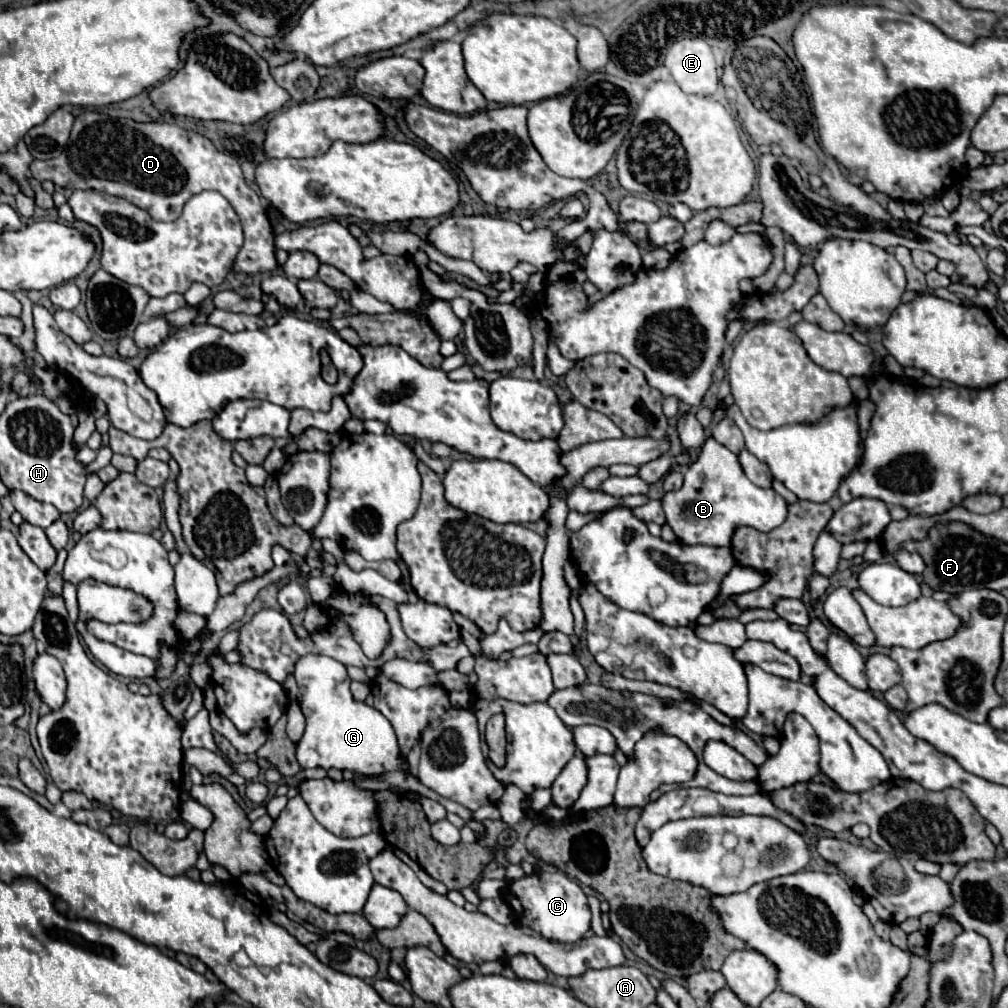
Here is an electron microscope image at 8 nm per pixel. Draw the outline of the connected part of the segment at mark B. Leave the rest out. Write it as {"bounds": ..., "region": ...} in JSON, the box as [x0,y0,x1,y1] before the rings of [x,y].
{"bounds":[663,437,787,547],"region":[[[709,437],[699,457],[689,465],[681,489],[665,493],[663,509],[667,515],[667,525],[673,529],[677,539],[685,545],[713,545],[729,547],[731,535],[739,526],[750,526],[760,532],[770,532],[779,527],[787,517],[785,499],[773,489],[761,489],[753,485],[743,473],[739,459],[727,447],[719,445]]]}

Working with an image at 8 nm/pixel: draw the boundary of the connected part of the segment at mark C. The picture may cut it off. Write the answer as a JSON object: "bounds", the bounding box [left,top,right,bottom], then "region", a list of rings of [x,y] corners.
{"bounds":[505,873,591,943],"region":[[[537,873],[521,877],[511,883],[511,891],[505,893],[505,901],[513,909],[513,919],[519,925],[535,929],[557,943],[575,943],[591,929],[591,909],[587,905],[587,897],[581,887],[563,873]]]}

